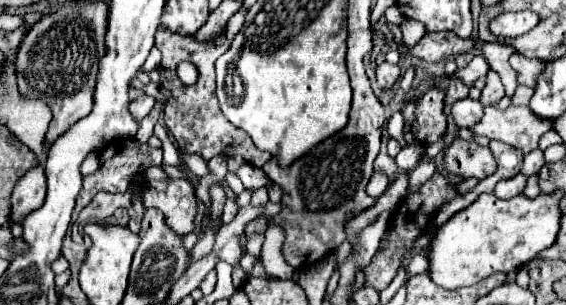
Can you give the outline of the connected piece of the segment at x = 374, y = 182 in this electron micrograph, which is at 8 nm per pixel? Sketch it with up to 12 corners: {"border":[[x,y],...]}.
{"border":[[374,171],[366,193],[380,197],[388,187],[388,175]]}

